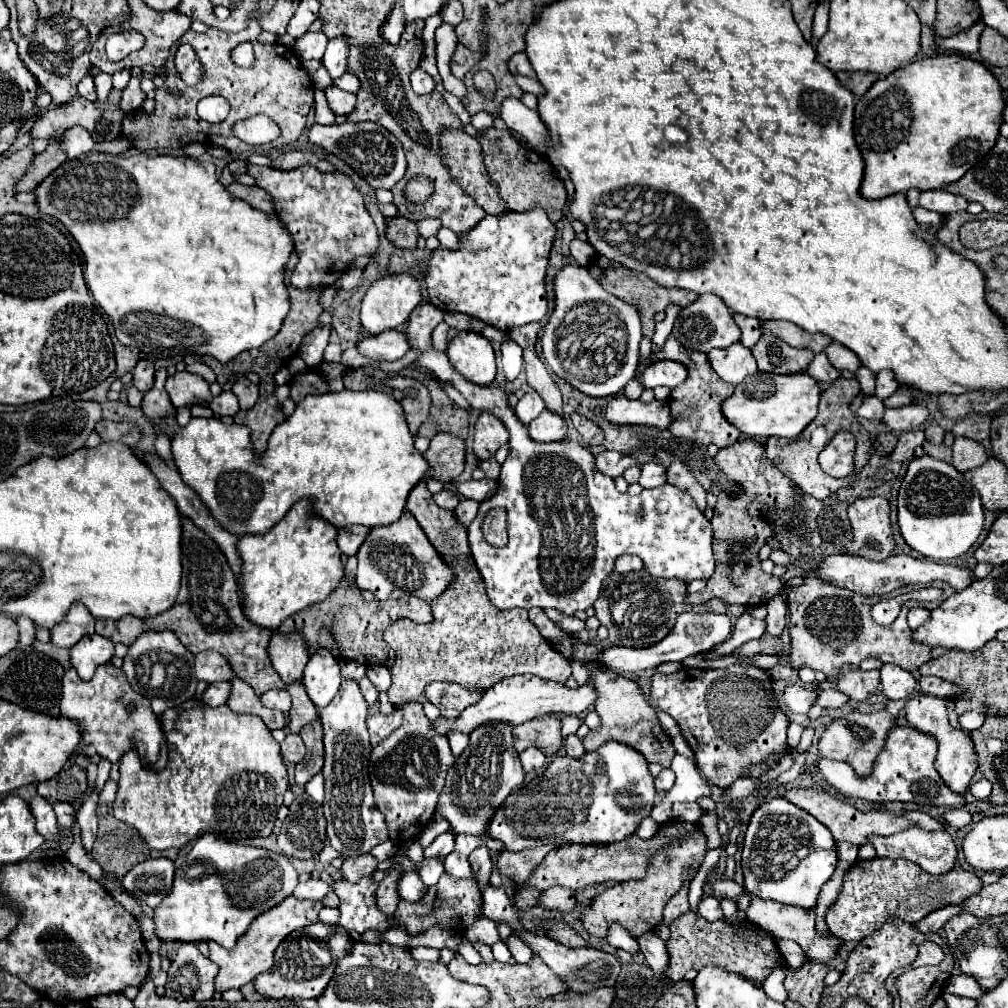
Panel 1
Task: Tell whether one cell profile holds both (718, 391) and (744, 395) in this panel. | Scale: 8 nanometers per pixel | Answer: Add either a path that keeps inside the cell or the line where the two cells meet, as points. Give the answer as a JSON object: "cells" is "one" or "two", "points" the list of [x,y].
{"cells":"two","points":[[735,386],[733,395],[729,396],[721,404],[721,410],[725,418],[734,427],[737,427],[737,430],[741,431],[742,437]]}

